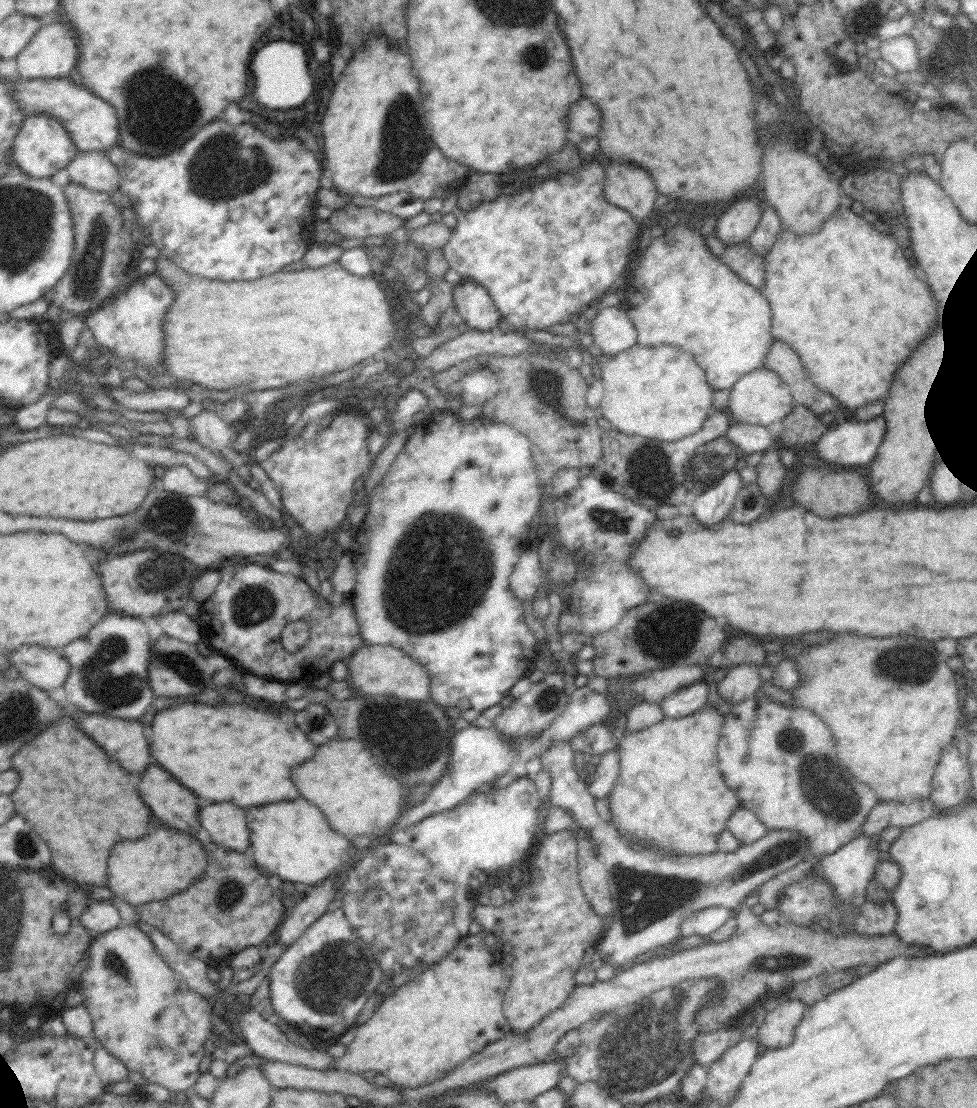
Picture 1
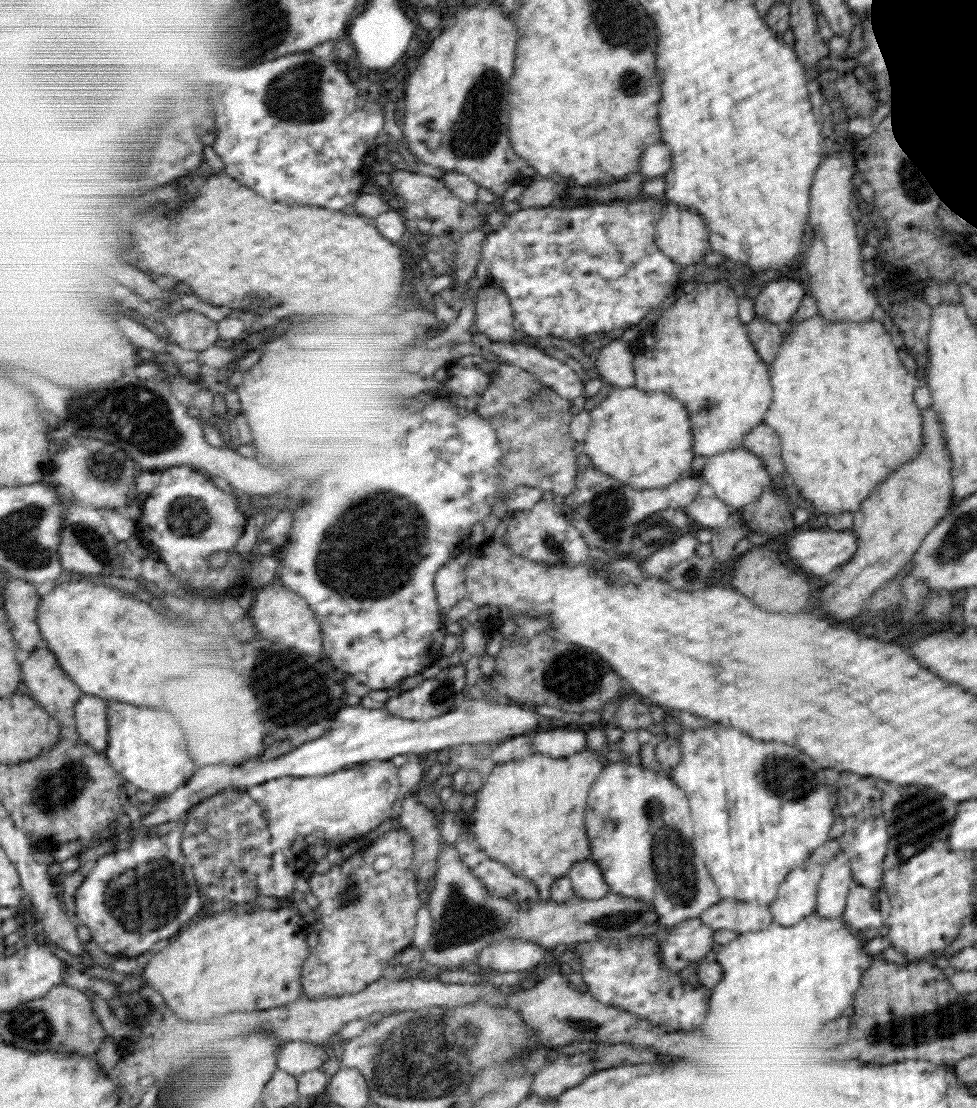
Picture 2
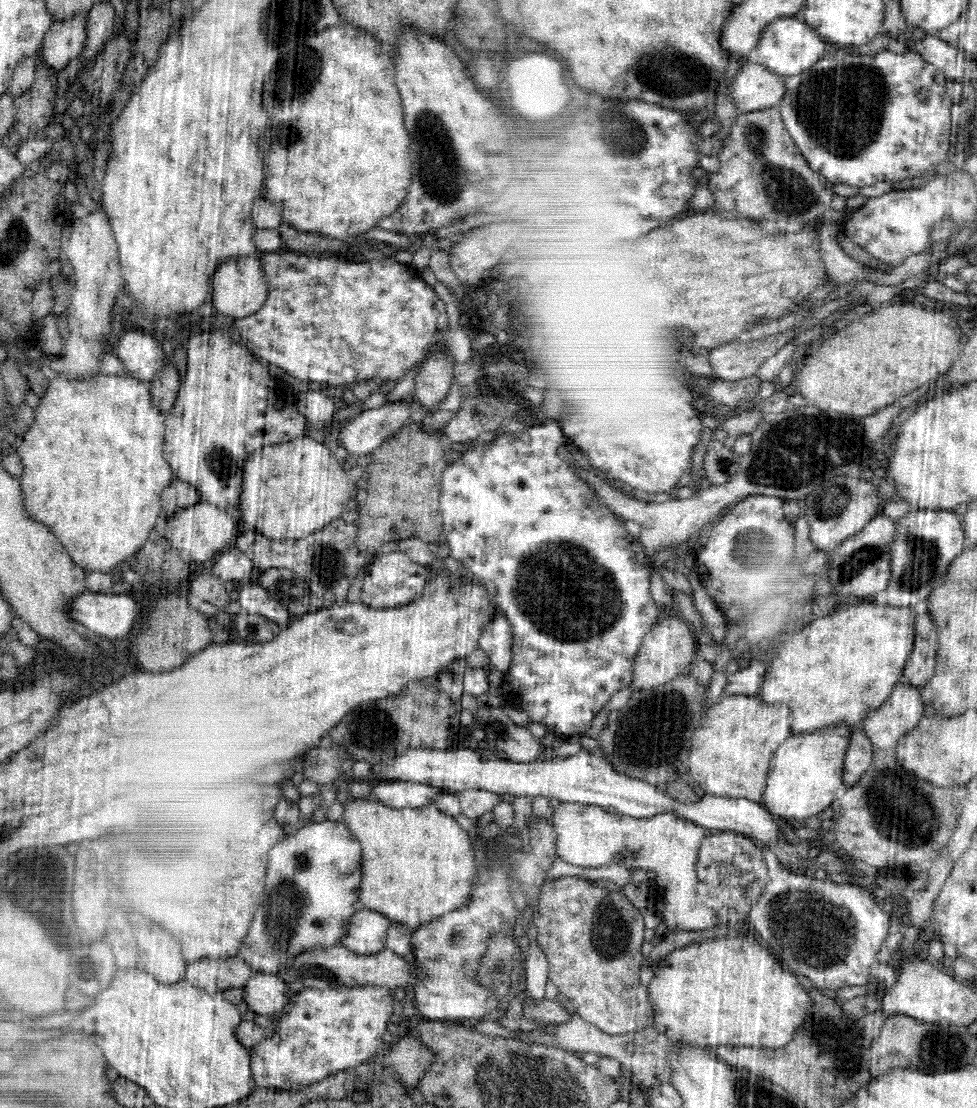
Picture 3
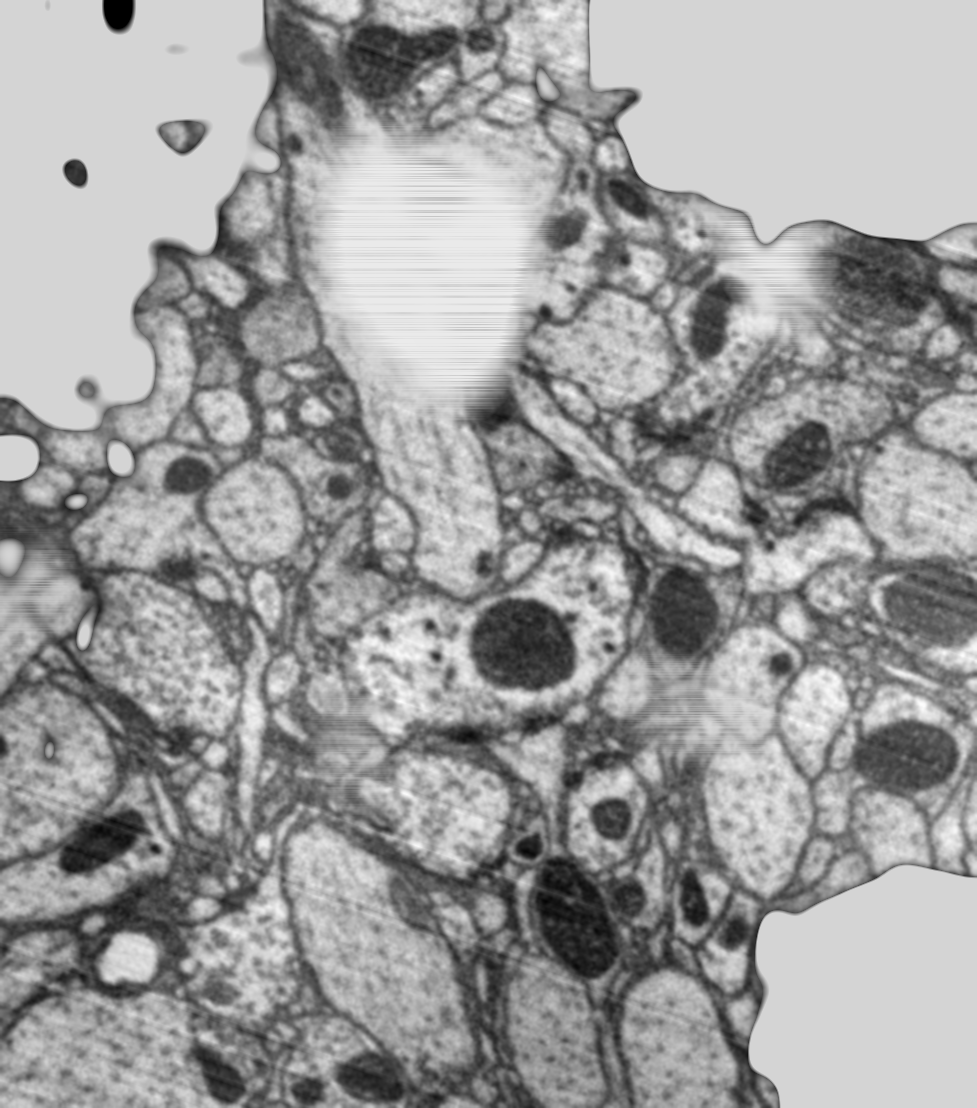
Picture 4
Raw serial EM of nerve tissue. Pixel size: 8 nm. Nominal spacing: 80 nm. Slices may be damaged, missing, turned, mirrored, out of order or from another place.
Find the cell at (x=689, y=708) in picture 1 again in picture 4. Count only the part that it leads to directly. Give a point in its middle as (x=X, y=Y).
(x=577, y=404)

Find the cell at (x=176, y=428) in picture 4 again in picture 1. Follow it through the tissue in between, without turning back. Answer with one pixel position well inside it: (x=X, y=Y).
(x=783, y=361)

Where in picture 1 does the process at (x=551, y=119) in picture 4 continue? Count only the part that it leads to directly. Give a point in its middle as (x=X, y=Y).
(x=901, y=815)

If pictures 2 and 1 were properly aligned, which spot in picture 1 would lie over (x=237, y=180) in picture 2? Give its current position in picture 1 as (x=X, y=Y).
(x=193, y=270)

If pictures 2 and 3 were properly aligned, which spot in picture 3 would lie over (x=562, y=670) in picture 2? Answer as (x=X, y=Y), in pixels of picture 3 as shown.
(x=385, y=722)

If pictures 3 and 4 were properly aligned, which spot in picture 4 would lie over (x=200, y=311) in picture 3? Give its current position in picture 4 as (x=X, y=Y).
(x=68, y=560)

